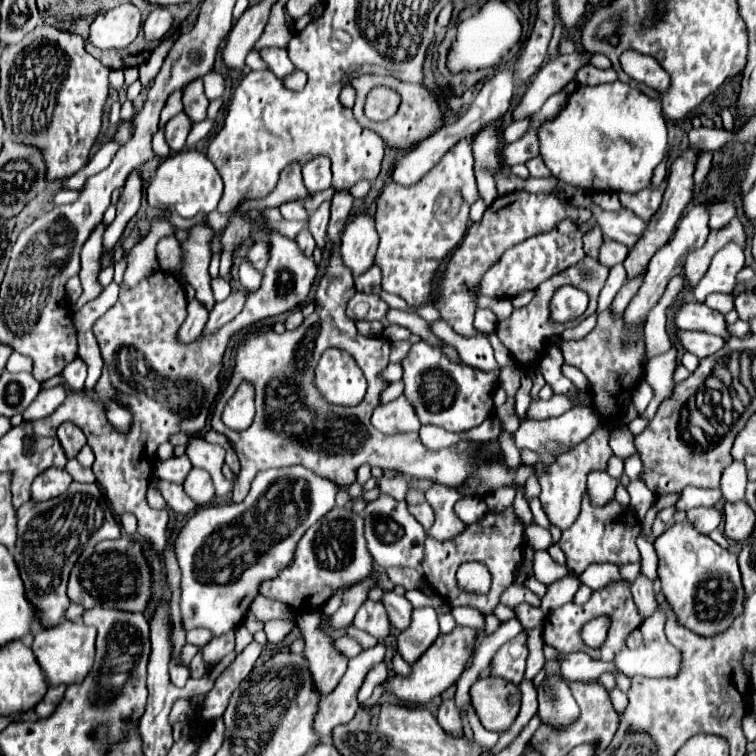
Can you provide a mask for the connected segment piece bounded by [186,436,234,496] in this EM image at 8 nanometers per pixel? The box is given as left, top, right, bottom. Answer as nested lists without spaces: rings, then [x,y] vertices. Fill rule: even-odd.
[[[192,436],[186,448],[186,454],[192,462],[194,468],[202,468],[212,476],[214,488],[218,496],[224,496],[232,490],[234,482],[228,482],[222,474],[222,466],[224,466],[224,448],[208,444],[204,438],[200,436]]]

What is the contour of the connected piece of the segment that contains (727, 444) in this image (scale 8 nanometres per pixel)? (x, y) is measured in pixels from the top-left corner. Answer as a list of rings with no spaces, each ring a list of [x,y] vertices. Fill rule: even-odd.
[[[700,360],[700,366],[696,372],[690,374],[688,380],[676,384],[672,396],[664,400],[654,416],[654,420],[648,424],[648,428],[636,436],[634,444],[640,452],[640,458],[644,462],[644,482],[654,494],[670,494],[670,492],[682,492],[684,486],[700,486],[700,488],[718,488],[722,470],[732,462],[732,442],[736,438],[736,428],[728,430],[718,444],[710,446],[710,450],[696,446],[688,446],[688,442],[682,440],[680,434],[680,412],[684,404],[702,388],[708,374],[704,372],[704,360]]]

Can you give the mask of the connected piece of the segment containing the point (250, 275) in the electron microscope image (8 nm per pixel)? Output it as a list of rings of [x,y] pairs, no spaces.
[[[246,256],[242,258],[242,266],[240,266],[240,272],[238,272],[238,274],[240,274],[240,282],[242,282],[242,286],[244,286],[246,290],[256,292],[256,290],[260,288],[262,272],[258,272]]]

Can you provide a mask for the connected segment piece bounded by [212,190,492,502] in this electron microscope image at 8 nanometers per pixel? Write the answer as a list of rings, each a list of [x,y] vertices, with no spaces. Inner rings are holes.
[[[336,190],[332,196],[332,216],[330,216],[330,226],[328,226],[328,238],[336,244],[332,260],[330,260],[330,268],[326,272],[326,276],[320,280],[320,286],[316,290],[316,310],[314,314],[310,314],[308,318],[304,318],[302,326],[294,332],[284,332],[284,334],[276,334],[276,332],[264,332],[260,336],[250,336],[238,350],[238,358],[236,358],[236,366],[234,366],[234,374],[232,380],[228,382],[228,386],[218,394],[216,398],[216,406],[214,406],[214,414],[212,414],[212,428],[220,434],[224,434],[232,446],[234,452],[240,458],[242,470],[238,474],[236,486],[232,490],[232,500],[240,502],[242,498],[246,498],[248,490],[250,490],[250,482],[252,478],[260,472],[260,470],[268,470],[268,468],[284,468],[284,466],[306,466],[308,470],[312,470],[314,474],[320,474],[322,478],[332,478],[336,484],[340,486],[350,486],[356,482],[356,470],[362,464],[370,464],[370,466],[380,466],[384,470],[398,470],[410,478],[428,478],[428,480],[438,480],[440,484],[446,486],[458,486],[464,484],[472,472],[480,466],[480,462],[490,460],[490,448],[484,446],[488,442],[474,442],[474,440],[460,440],[458,444],[452,444],[448,448],[440,448],[440,450],[430,450],[422,444],[422,440],[418,438],[418,432],[398,432],[398,434],[384,434],[378,432],[372,424],[370,424],[370,416],[372,410],[380,404],[380,394],[388,388],[386,380],[380,380],[380,370],[384,370],[388,366],[388,356],[390,356],[390,342],[382,336],[374,336],[374,338],[366,338],[362,334],[358,334],[354,320],[350,320],[346,316],[346,304],[348,300],[356,294],[354,288],[354,280],[350,270],[340,262],[340,254],[338,254],[338,244],[340,244],[340,232],[342,226],[346,224],[350,210],[354,204],[354,196],[350,194],[350,190]],[[328,348],[338,348],[344,350],[346,354],[350,354],[354,358],[354,362],[360,366],[360,370],[364,372],[366,380],[368,380],[368,390],[364,400],[358,406],[334,406],[328,404],[324,400],[324,396],[320,394],[320,390],[314,384],[314,370],[316,370],[316,362],[320,360],[322,352]],[[242,382],[250,382],[254,386],[256,392],[256,416],[250,428],[238,432],[228,428],[226,424],[222,424],[222,412],[228,404],[228,400],[232,398],[232,394],[236,394],[238,386]]]

